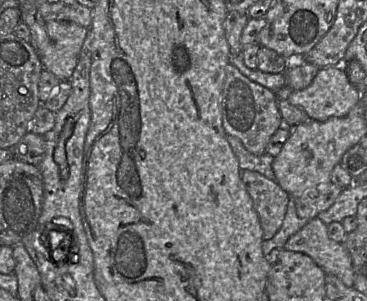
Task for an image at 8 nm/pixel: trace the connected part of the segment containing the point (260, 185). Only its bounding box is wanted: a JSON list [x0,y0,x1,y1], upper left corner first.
[241,170,291,240]

